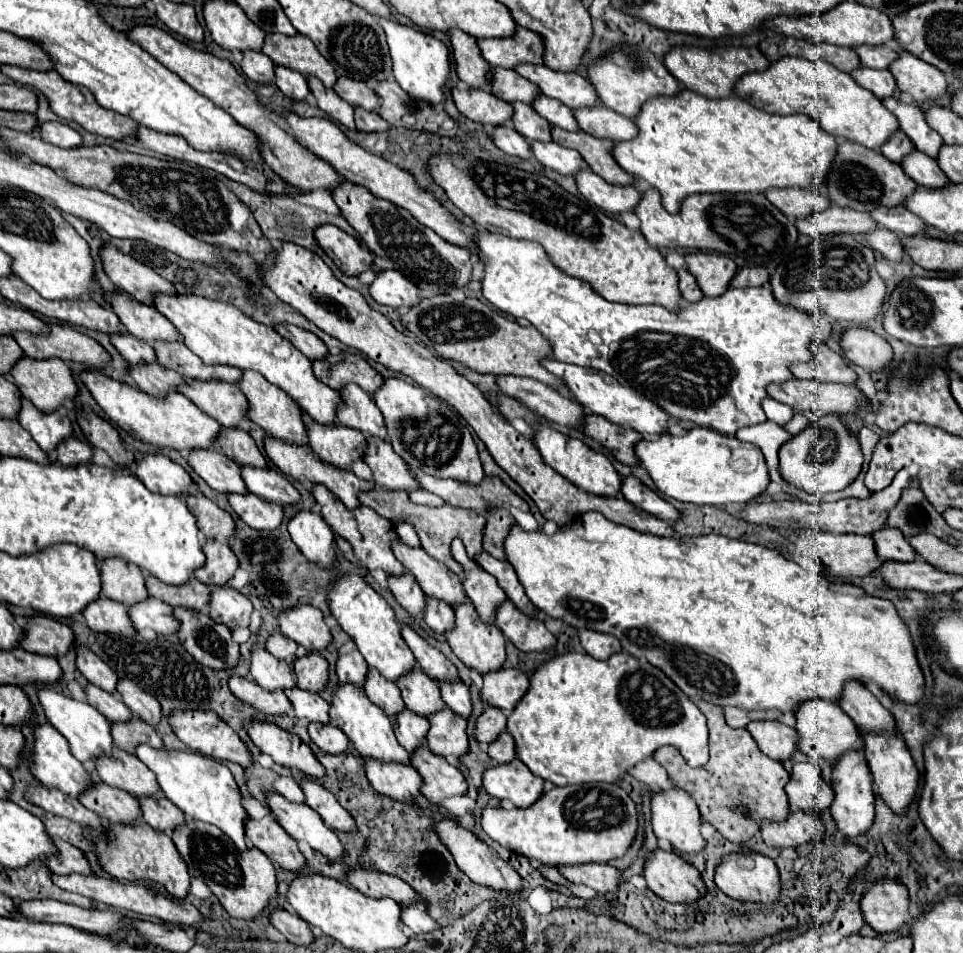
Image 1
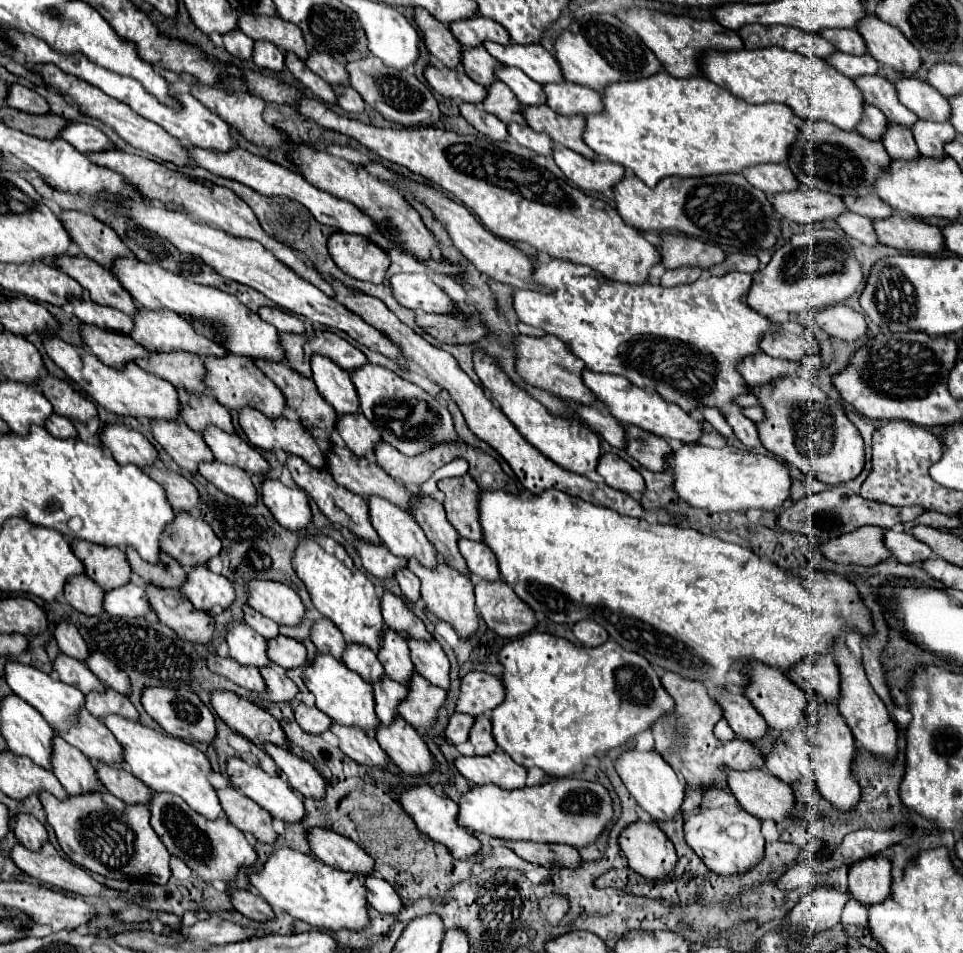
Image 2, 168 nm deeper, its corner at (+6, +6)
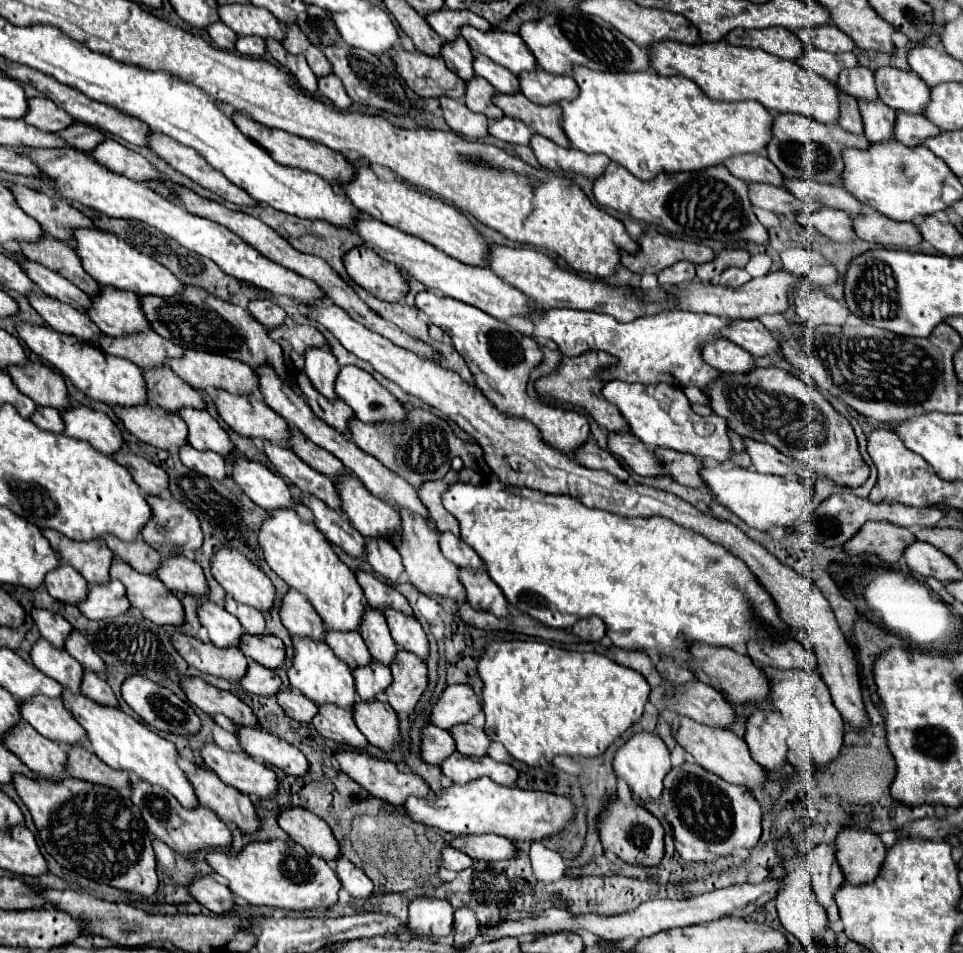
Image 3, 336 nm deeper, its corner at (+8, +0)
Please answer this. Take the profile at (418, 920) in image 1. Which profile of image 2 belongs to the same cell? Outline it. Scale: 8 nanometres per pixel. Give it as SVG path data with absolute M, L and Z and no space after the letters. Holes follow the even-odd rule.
M359 875L363 877L363 883L367 887L367 903L377 909L379 913L397 913L401 909L401 901L395 893L395 889L377 875Z

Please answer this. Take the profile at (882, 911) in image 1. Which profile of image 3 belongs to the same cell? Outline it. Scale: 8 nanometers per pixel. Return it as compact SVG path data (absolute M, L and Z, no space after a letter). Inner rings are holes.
M843 829L837 837L837 859L845 881L867 885L879 877L887 849L879 835L855 829Z

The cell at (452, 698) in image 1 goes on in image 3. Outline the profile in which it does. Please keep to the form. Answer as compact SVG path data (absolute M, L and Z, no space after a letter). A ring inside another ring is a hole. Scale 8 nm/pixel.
M393 609L385 611L385 617L387 617L389 629L391 629L391 635L393 635L397 647L417 655L423 663L427 663L429 641L427 641L427 635L425 635L421 623L413 617L407 617L401 611L393 611Z

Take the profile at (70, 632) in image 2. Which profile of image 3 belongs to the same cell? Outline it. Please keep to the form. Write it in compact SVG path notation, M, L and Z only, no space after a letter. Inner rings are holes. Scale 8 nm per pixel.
M33 609L31 617L33 617L35 625L39 627L43 639L47 639L57 649L65 647L65 639L73 631L73 627L61 615L49 613L45 609Z

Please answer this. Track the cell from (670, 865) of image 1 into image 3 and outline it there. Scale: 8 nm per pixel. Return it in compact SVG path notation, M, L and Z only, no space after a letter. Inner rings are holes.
M615 801L601 815L597 827L599 827L599 837L601 837L603 847L607 851L613 851L625 863L643 865L643 867L653 867L653 865L661 863L661 859L663 859L663 827L657 821L657 817L653 817L641 805L633 803L631 807L625 807L621 801Z

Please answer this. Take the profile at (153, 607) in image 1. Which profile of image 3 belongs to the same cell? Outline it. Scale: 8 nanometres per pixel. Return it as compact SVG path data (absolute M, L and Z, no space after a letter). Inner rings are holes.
M113 579L107 585L91 585L89 595L83 603L79 603L79 609L87 619L109 619L129 611L131 603L123 583Z

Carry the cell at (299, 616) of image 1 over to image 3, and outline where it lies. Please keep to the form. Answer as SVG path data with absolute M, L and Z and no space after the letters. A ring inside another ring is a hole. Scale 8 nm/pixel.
M219 549L211 559L213 577L235 601L263 613L273 609L275 587L269 577L235 549Z

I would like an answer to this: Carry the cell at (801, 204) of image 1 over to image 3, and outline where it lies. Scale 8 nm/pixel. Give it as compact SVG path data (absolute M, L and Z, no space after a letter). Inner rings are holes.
M737 155L727 159L725 167L739 179L747 183L767 183L781 187L783 173L765 155Z

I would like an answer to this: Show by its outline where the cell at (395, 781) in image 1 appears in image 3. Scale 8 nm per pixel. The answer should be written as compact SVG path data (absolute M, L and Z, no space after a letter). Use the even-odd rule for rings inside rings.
M335 705L319 707L319 713L313 719L313 727L325 739L339 741L351 749L367 749L369 745L365 735L357 729L353 721L353 713L339 709Z

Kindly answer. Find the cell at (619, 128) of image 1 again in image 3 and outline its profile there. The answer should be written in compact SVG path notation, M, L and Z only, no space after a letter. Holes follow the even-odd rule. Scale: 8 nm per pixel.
M543 69L533 73L519 75L521 91L527 99L539 105L547 103L561 103L563 99L573 99L579 91L577 83L569 75L551 75Z

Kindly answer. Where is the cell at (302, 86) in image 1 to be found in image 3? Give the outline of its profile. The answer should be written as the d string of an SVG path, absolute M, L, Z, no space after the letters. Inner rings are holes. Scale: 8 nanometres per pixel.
M239 37L235 49L237 49L241 55L257 57L257 59L265 57L265 53L267 53L265 39L261 39L261 37Z

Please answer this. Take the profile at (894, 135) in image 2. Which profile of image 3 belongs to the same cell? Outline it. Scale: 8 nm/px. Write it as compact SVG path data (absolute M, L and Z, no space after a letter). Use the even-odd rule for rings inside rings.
M859 101L859 107L863 115L863 125L865 125L865 137L871 143L883 143L883 141L895 139L893 131L895 131L897 113L891 107L887 107L881 101L877 103Z

